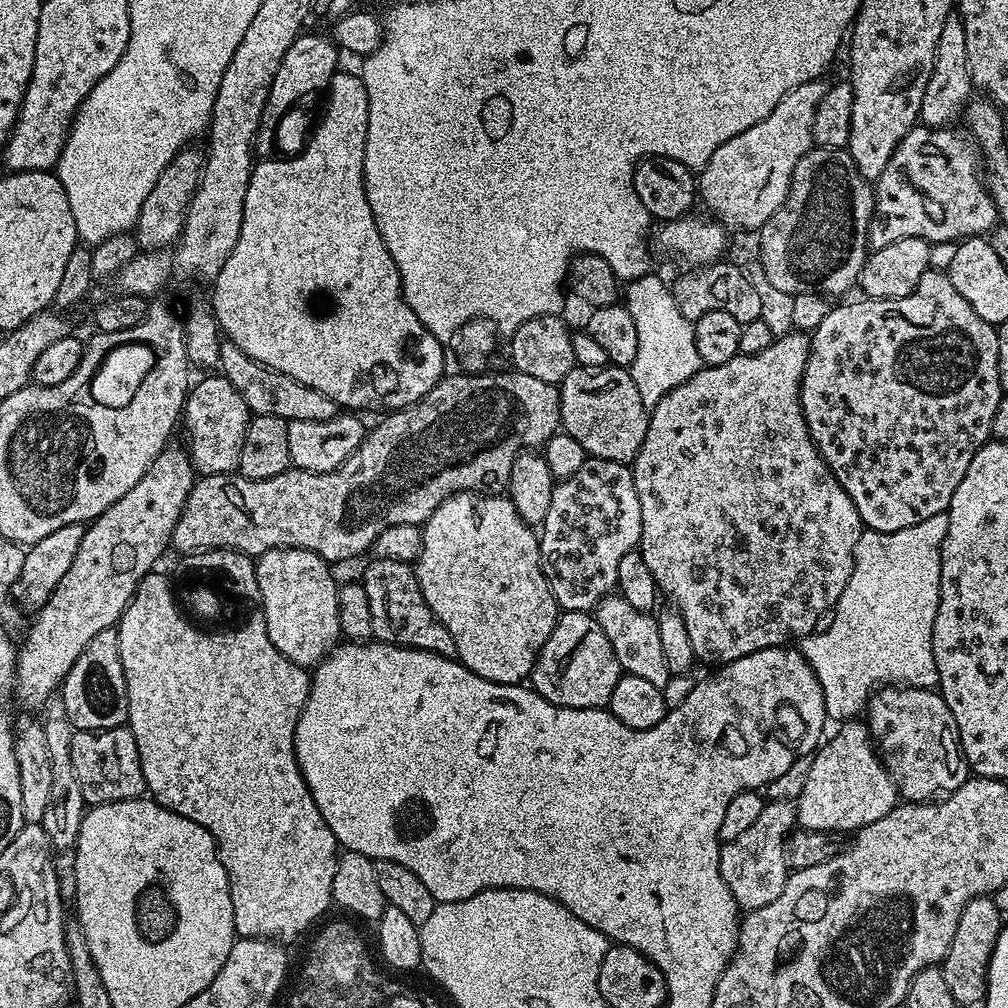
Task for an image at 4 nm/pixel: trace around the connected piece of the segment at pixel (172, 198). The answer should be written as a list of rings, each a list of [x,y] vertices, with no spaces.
[[[192,146],[182,149],[172,159],[170,166],[166,166],[166,170],[162,170],[162,174],[158,174],[158,182],[154,182],[154,190],[150,190],[150,194],[146,194],[146,202],[142,202],[142,210],[138,214],[134,229],[137,245],[143,251],[159,252],[175,245],[179,241],[180,231],[184,228],[184,219],[192,201],[192,195],[196,193],[196,183],[200,181],[200,170],[204,167],[204,156],[201,153],[196,153],[194,149],[195,147]]]

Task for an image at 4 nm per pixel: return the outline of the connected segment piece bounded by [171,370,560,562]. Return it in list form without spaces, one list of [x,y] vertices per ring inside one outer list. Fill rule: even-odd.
[[[515,370],[508,372],[496,372],[493,376],[489,374],[467,375],[457,374],[451,376],[445,374],[432,387],[430,394],[426,394],[418,402],[414,402],[405,408],[398,408],[389,411],[383,417],[377,428],[367,429],[364,441],[361,442],[354,454],[346,458],[334,470],[329,472],[307,472],[301,468],[289,467],[288,471],[282,474],[274,474],[274,478],[262,478],[261,480],[248,480],[239,474],[214,474],[213,476],[200,476],[193,483],[190,494],[186,498],[186,506],[174,526],[171,547],[177,548],[180,554],[191,554],[193,552],[205,552],[211,548],[236,548],[248,556],[258,558],[263,552],[269,552],[271,548],[305,548],[314,554],[318,554],[323,560],[335,562],[335,560],[352,560],[355,556],[360,556],[363,552],[367,553],[371,549],[372,543],[390,526],[402,526],[403,524],[418,524],[423,526],[446,502],[446,498],[453,496],[455,492],[478,492],[481,490],[496,490],[499,486],[507,485],[510,478],[510,466],[514,462],[517,454],[525,450],[536,450],[551,438],[560,428],[560,389],[550,382],[542,382],[539,378],[530,378],[530,374],[522,374]]]

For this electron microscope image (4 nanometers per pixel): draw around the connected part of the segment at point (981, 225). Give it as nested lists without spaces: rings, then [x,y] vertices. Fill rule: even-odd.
[[[927,126],[911,128],[898,142],[894,154],[890,154],[890,162],[886,162],[886,170],[874,182],[876,193],[876,211],[872,214],[868,243],[873,249],[890,246],[890,242],[898,242],[902,238],[922,238],[933,245],[951,245],[953,242],[966,240],[970,236],[987,237],[997,227],[996,206],[992,201],[989,185],[980,177],[982,172],[982,153],[971,139],[963,140],[960,136],[952,136],[948,140],[948,152],[940,145],[935,131]]]

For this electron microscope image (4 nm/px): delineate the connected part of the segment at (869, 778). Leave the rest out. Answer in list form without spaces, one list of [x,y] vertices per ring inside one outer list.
[[[853,718],[837,728],[840,729],[832,737],[829,735],[810,759],[806,786],[794,801],[796,823],[806,830],[855,834],[870,822],[886,818],[898,803],[898,793],[874,747],[867,723]]]

